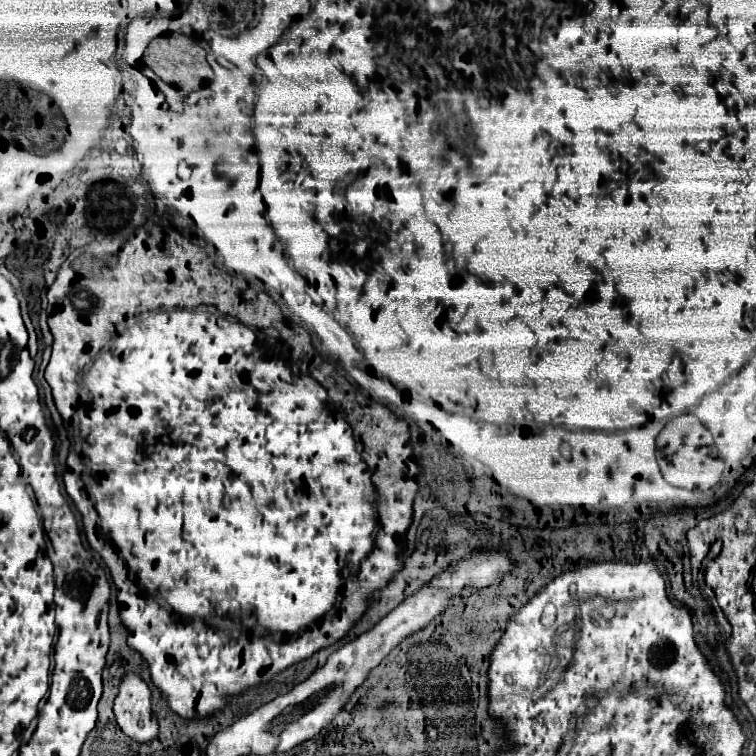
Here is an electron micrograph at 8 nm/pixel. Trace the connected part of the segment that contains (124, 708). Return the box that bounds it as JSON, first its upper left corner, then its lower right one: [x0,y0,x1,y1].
[114,673,158,743]

